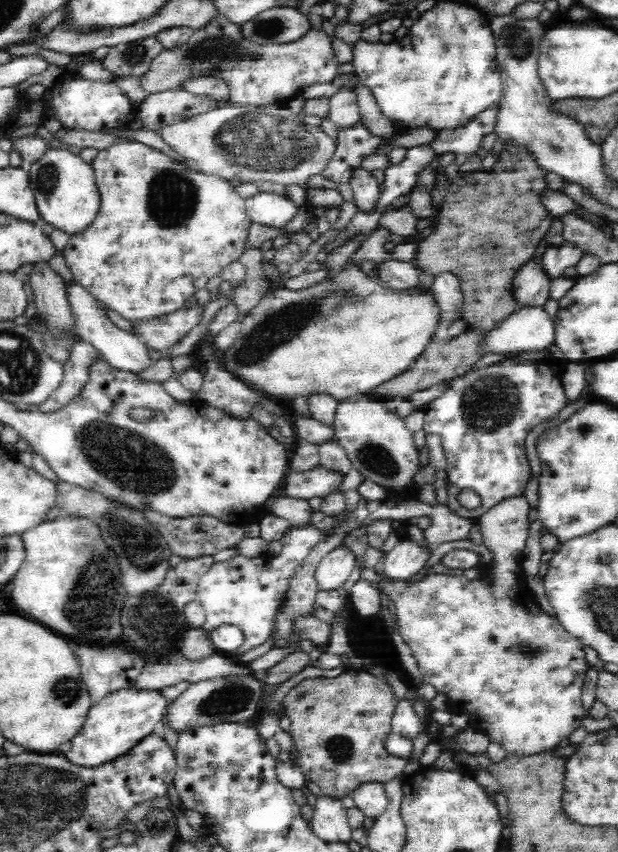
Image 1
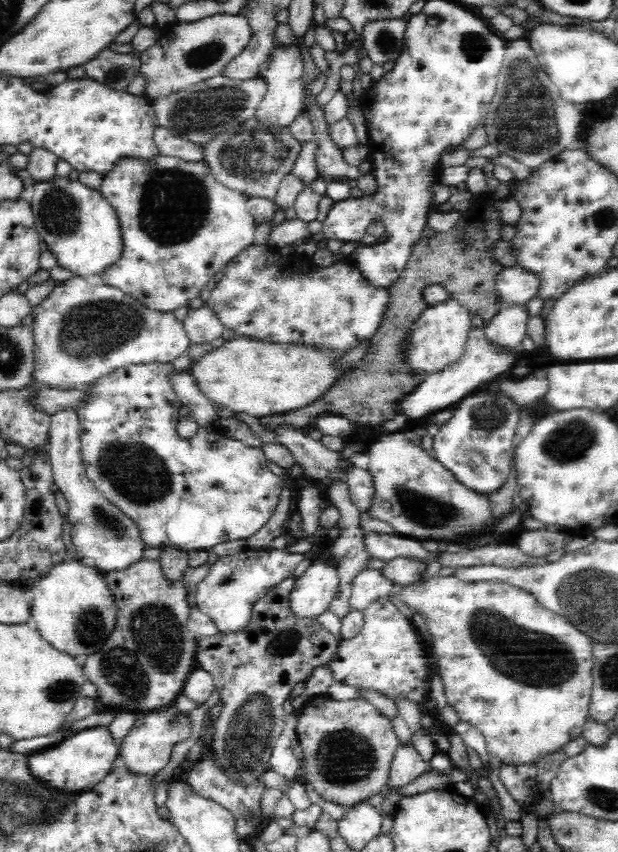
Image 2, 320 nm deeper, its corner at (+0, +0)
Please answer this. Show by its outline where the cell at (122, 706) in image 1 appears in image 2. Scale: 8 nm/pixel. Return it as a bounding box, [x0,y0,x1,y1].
[29,726,116,794]

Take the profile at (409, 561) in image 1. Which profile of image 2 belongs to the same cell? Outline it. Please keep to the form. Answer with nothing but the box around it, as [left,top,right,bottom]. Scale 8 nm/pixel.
[350,569,393,612]

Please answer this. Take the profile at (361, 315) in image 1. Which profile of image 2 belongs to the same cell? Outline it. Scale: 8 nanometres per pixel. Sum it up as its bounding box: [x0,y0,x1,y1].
[188,336,342,418]

